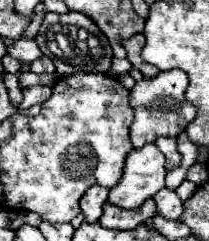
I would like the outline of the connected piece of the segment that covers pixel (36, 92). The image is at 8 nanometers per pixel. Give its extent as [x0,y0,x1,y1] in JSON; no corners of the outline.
[18,86,50,112]

